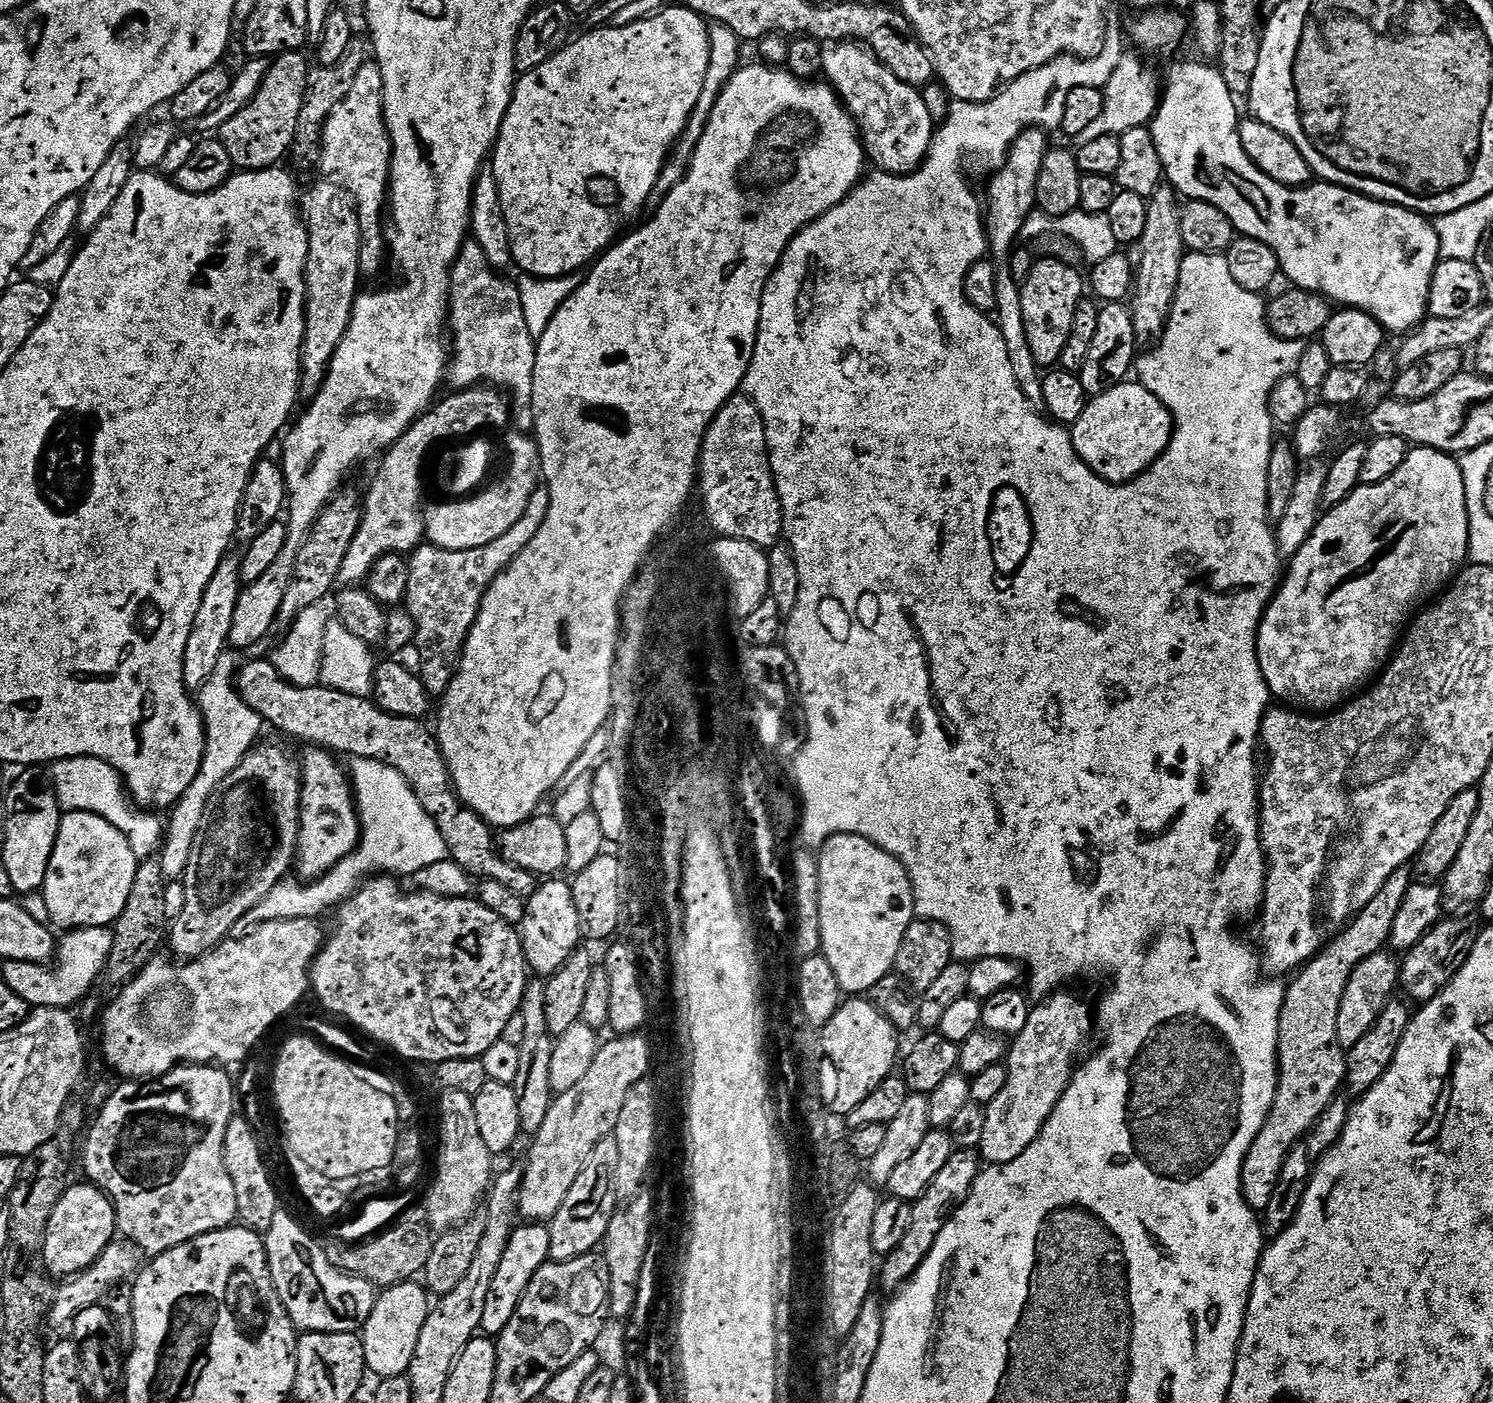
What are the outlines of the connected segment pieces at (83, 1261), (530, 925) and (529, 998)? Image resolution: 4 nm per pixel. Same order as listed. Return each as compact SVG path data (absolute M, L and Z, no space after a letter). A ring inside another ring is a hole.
M91 1182L69 1183L66 1194L50 1214L50 1226L44 1243L44 1267L53 1278L71 1278L80 1275L99 1259L109 1244L117 1239L116 1207L102 1189Z
M548 878L540 889L526 902L526 918L518 926L524 957L529 969L537 977L547 978L576 953L582 944L582 929L578 918L578 906L574 906L572 885L564 878Z
M540 978L529 979L524 997L520 1003L518 1015L526 1022L526 1034L520 1043L522 1063L518 1069L515 1090L518 1094L518 1118L520 1130L524 1134L534 1134L546 1122L554 1099L550 1078L550 1058L554 1037L546 1026L546 990L545 981Z

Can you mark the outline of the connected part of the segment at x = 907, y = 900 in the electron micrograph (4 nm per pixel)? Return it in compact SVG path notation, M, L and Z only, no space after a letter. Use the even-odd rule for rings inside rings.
M838 834L831 836L819 849L818 859L820 862L820 921L822 922L822 954L830 962L835 976L840 983L841 993L844 994L868 994L871 993L874 982L882 982L896 967L898 958L898 946L902 946L902 938L906 938L906 930L917 919L916 915L916 891L912 889L912 879L902 866L902 862L896 856L891 856L886 850L882 850L874 842L870 842L861 836L850 834Z

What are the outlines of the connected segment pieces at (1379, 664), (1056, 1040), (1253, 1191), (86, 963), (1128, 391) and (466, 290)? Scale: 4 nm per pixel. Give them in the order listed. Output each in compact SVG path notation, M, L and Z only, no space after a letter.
M1409 451L1406 462L1402 462L1401 468L1394 470L1394 474L1390 474L1390 478L1386 478L1386 482L1361 484L1359 488L1352 491L1350 498L1329 507L1321 515L1319 522L1316 523L1314 534L1306 542L1306 546L1302 546L1302 550L1298 550L1298 554L1291 557L1289 564L1292 565L1289 568L1287 565L1286 575L1283 577L1281 585L1276 589L1276 595L1273 596L1268 609L1264 611L1264 620L1260 624L1260 633L1256 643L1258 658L1268 683L1269 693L1273 697L1293 696L1294 699L1301 700L1308 707L1305 709L1308 710L1332 710L1345 702L1351 701L1365 687L1364 680L1369 679L1368 681L1371 681L1389 663L1390 657L1393 655L1394 649L1397 647L1398 641L1401 639L1413 613L1425 602L1431 601L1465 567L1468 559L1466 486L1462 478L1459 459L1447 452Z
M1060 990L1055 994L1041 999L1040 1004L1028 1013L1026 1030L1018 1034L1011 1041L1006 1052L1006 1063L1008 1065L1008 1077L1006 1087L998 1093L998 1098L986 1106L986 1127L982 1133L982 1142L978 1149L978 1156L985 1165L1005 1164L1014 1162L1018 1154L1022 1154L1035 1140L1046 1126L1054 1106L1062 1098L1062 1094L1068 1089L1068 1083L1072 1080L1072 1073L1078 1067L1081 1059L1080 1051L1088 1040L1088 1027L1093 1027L1094 1020L1088 1017L1088 1008L1076 996L1071 996L1068 990Z
M1411 865L1394 871L1378 894L1374 894L1374 898L1370 898L1370 902L1366 902L1366 906L1351 917L1347 925L1349 928L1329 948L1328 945L1321 947L1299 969L1300 977L1292 985L1287 985L1284 1009L1280 1015L1280 1085L1276 1088L1274 1106L1244 1159L1242 1172L1244 1197L1258 1214L1264 1213L1266 1206L1270 1206L1270 1198L1274 1198L1274 1186L1278 1186L1278 1178L1288 1155L1315 1128L1345 1083L1348 1062L1338 1038L1338 1010L1342 1010L1346 982L1350 982L1350 974L1354 974L1363 960L1389 947L1398 910L1413 883L1414 870Z
M78 928L67 933L68 936L58 948L56 969L35 964L34 962L18 962L17 960L3 961L2 979L10 990L15 990L33 1008L67 1008L71 1009L92 987L99 976L105 975L109 965L108 959L112 953L113 929L107 928Z
M1125 382L1114 386L1114 390L1106 390L1106 394L1091 397L1086 410L1082 410L1082 418L1078 418L1078 422L1071 425L1070 431L1074 450L1082 458L1082 462L1086 462L1090 470L1094 470L1094 474L1112 484L1127 484L1135 476L1142 475L1166 450L1174 425L1169 405L1165 401L1146 390L1139 382Z
M475 242L465 243L460 256L452 268L452 290L448 293L447 327L450 329L451 356L446 369L446 380L456 390L488 385L503 390L510 397L510 420L515 431L531 433L536 426L532 395L534 394L534 362L536 361L537 337L530 334L526 326L526 314L522 314L522 298L519 287L507 280L507 275L493 268Z

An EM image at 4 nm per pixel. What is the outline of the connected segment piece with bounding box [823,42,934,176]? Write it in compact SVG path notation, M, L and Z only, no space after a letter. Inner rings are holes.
M836 42L825 47L823 75L855 120L860 130L860 139L864 142L867 159L871 163L873 160L879 171L888 172L892 176L907 176L909 172L915 172L924 163L932 146L934 121L927 109L921 89L906 86L906 82L894 78L892 71L874 53L856 42Z

